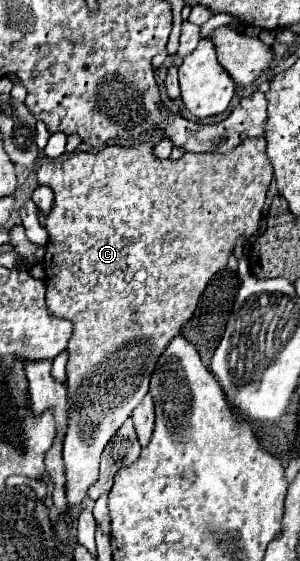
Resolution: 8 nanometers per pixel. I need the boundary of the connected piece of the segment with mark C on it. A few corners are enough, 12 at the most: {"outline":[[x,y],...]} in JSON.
{"outline":[[266,139],[38,167],[72,511],[236,241]]}

